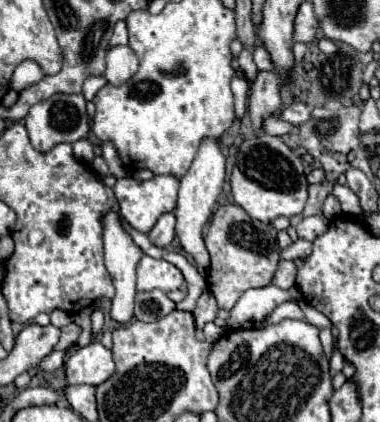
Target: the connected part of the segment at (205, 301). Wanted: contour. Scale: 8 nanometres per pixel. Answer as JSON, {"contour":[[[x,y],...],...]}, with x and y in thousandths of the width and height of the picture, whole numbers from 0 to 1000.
{"contour":[[[537,687],[537,697],[526,701],[526,711],[521,711],[516,730],[511,730],[516,773],[532,782],[537,768],[547,768],[547,763],[558,763],[568,754],[568,739],[574,739],[574,725],[568,725],[563,701],[547,687]]]}

